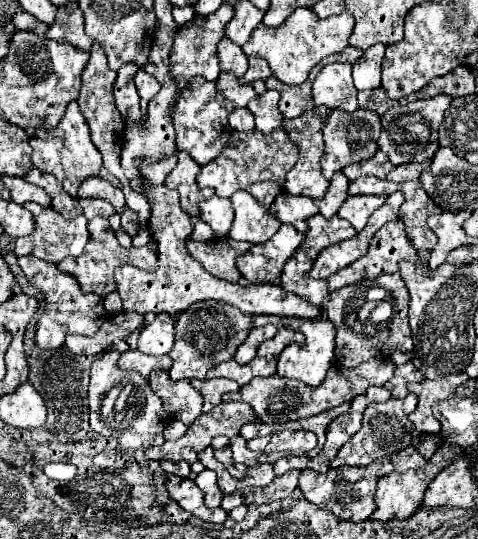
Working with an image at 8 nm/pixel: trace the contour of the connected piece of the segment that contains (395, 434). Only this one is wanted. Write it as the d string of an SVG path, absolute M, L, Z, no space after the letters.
M408 393L404 399L388 399L386 403L372 403L364 409L364 417L362 417L362 427L360 431L338 451L336 459L330 463L332 467L340 467L340 465L368 465L376 459L388 457L392 453L398 453L402 449L406 449L412 441L412 423L408 419L408 415L416 409L418 397L414 393Z

